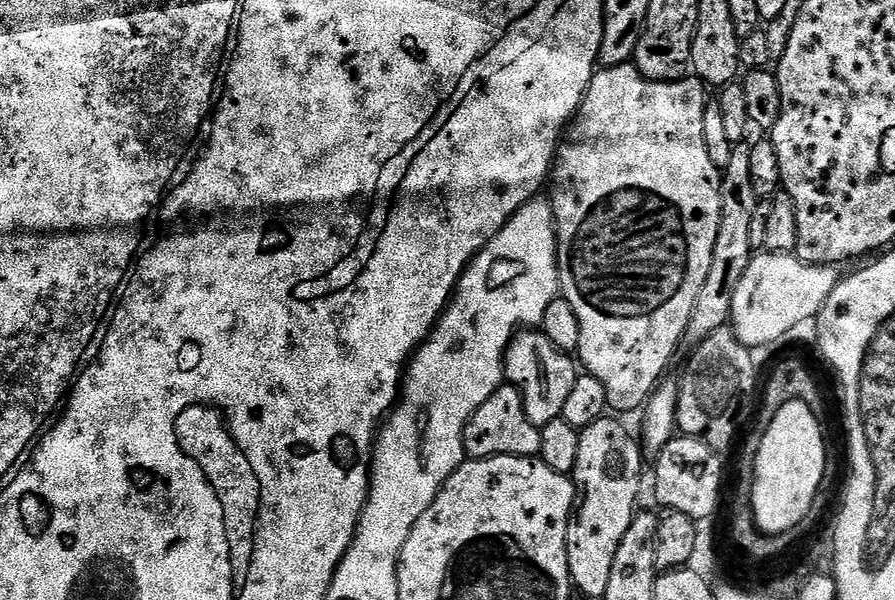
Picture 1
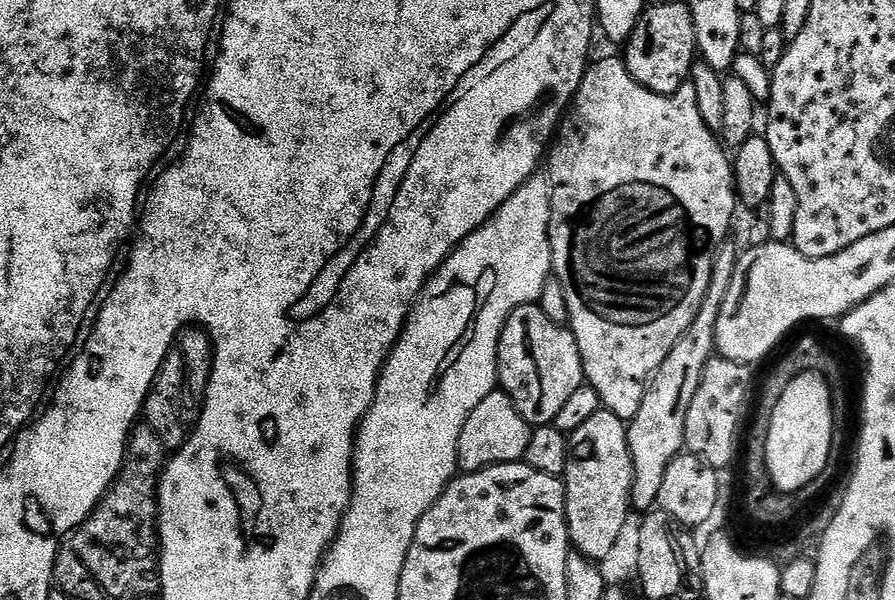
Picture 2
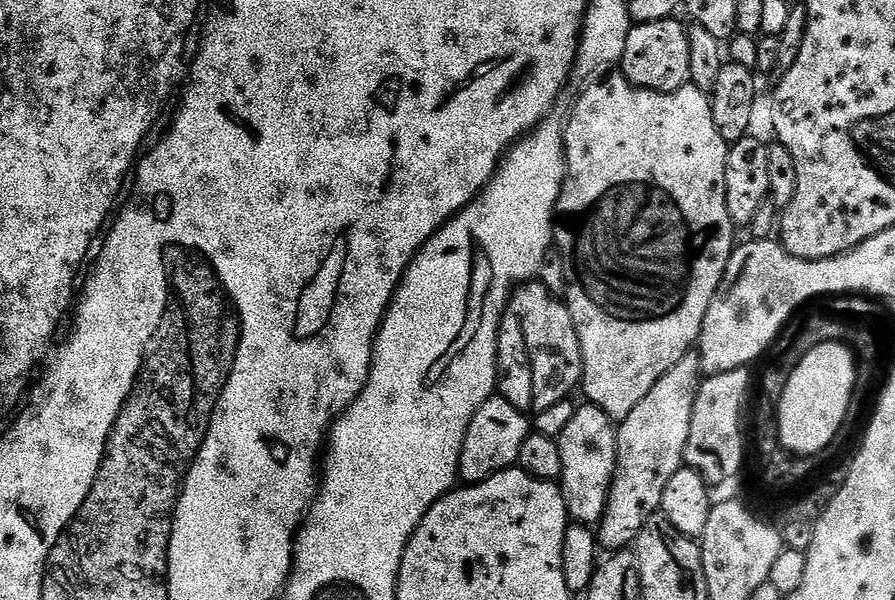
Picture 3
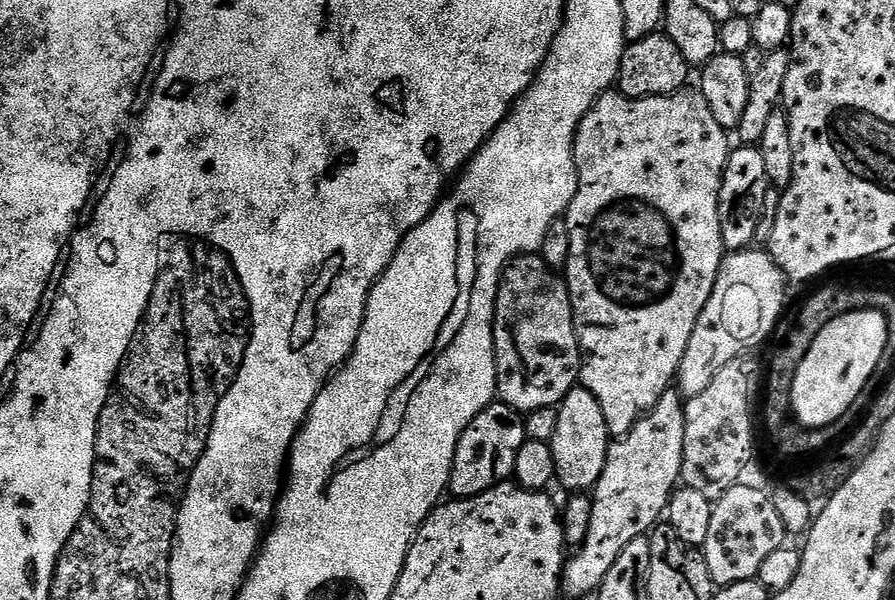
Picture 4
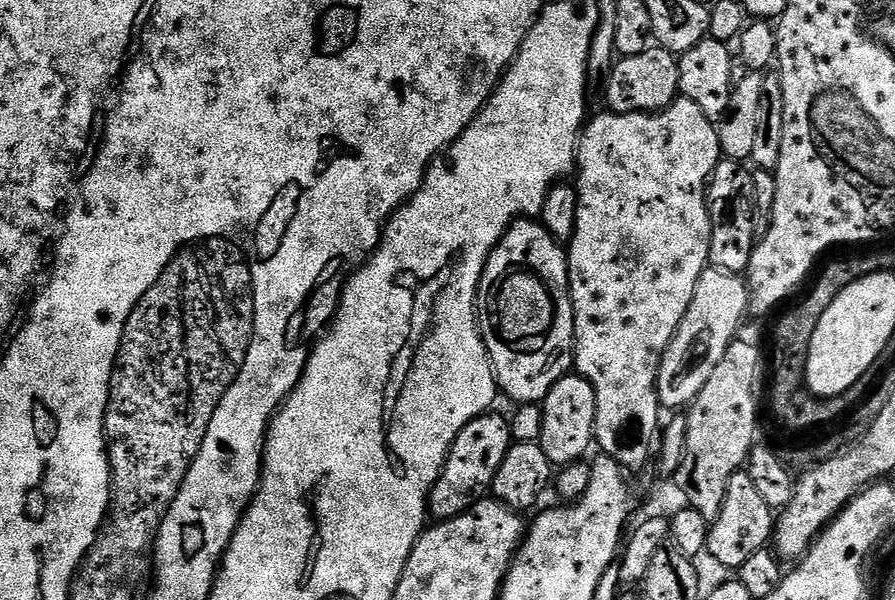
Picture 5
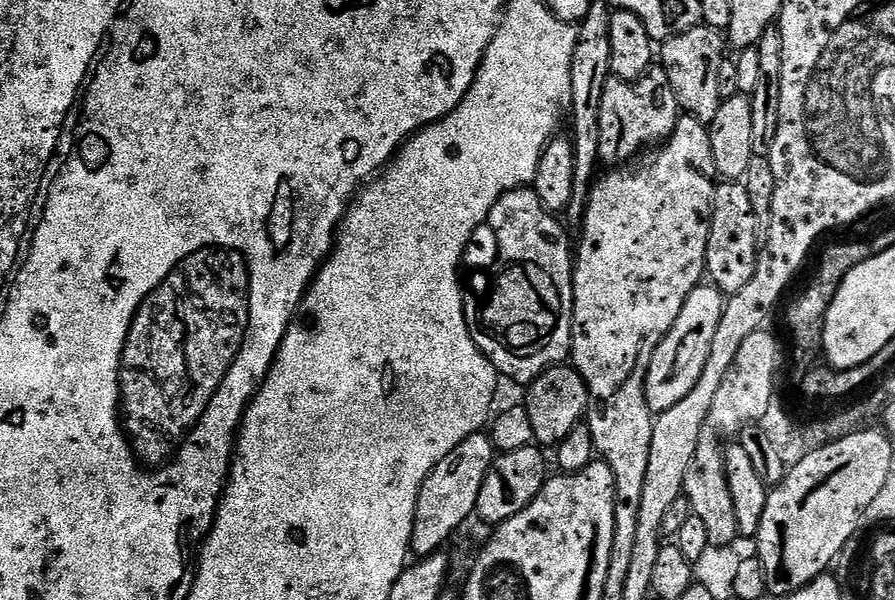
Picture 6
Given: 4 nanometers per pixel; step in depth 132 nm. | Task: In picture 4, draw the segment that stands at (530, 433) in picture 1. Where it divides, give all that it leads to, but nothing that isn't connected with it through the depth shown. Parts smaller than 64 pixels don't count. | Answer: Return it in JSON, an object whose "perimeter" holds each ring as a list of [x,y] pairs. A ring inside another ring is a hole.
{"perimeter":[[[493,402],[458,438],[458,450],[454,454],[454,466],[448,479],[448,492],[453,497],[481,496],[494,486],[511,481],[514,462],[524,441],[525,417],[515,408],[503,402]]]}

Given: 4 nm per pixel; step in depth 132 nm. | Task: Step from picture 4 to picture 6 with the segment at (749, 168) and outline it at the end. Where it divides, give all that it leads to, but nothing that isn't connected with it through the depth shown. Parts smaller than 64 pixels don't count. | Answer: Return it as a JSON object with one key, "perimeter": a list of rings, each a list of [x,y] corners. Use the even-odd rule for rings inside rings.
{"perimeter":[[[720,182],[716,184],[712,199],[712,225],[706,246],[706,276],[715,287],[725,294],[741,292],[754,278],[756,263],[762,247],[762,228],[756,225],[758,209],[746,194],[742,182]]]}

